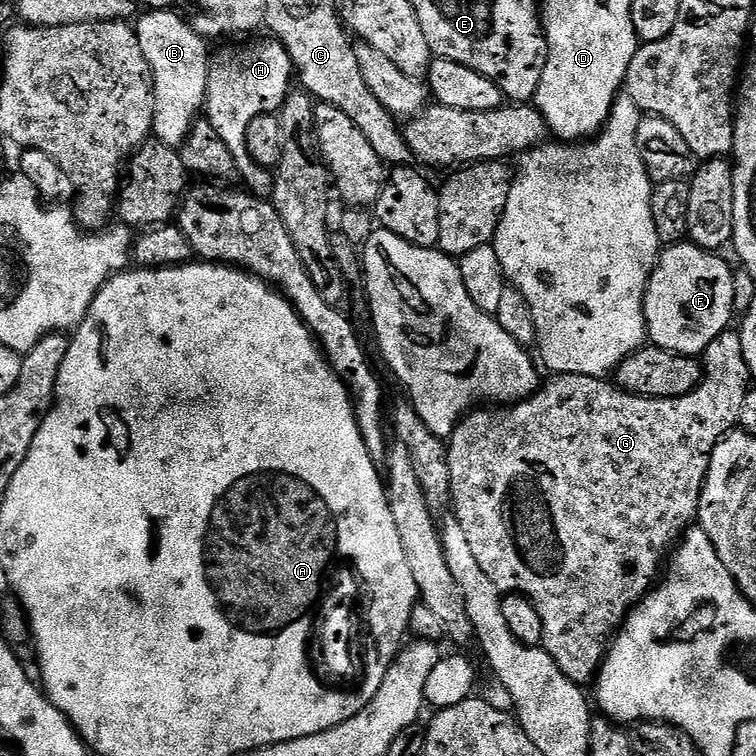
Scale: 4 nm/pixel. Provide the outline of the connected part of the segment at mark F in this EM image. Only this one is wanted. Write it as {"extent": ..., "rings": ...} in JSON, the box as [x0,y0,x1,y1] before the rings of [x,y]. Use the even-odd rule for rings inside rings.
{"extent":[644,242,738,357],"rings":[[[691,242],[665,247],[644,295],[647,339],[662,350],[699,357],[718,334],[729,331],[736,293],[738,286],[732,268],[720,254]]]}

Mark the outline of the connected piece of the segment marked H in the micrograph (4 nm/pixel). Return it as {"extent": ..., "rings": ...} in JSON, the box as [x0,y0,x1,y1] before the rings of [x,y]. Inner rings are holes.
{"extent":[204,38,294,200],"rings":[[[275,38],[260,40],[257,44],[240,44],[237,48],[224,48],[221,52],[213,51],[208,62],[208,81],[206,82],[206,98],[204,106],[206,118],[218,130],[222,142],[226,142],[226,147],[230,149],[230,154],[234,154],[234,162],[238,162],[240,180],[245,184],[247,191],[251,192],[260,200],[271,200],[276,185],[276,177],[269,169],[263,168],[250,158],[250,150],[246,146],[246,129],[250,127],[250,122],[267,112],[279,113],[284,100],[294,84],[294,69],[290,54],[280,45],[280,41]]]}

